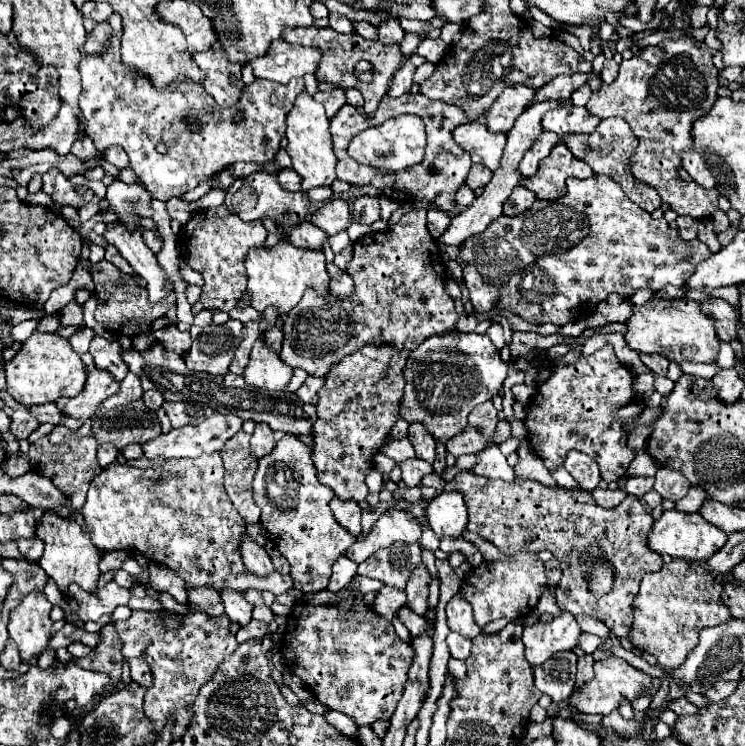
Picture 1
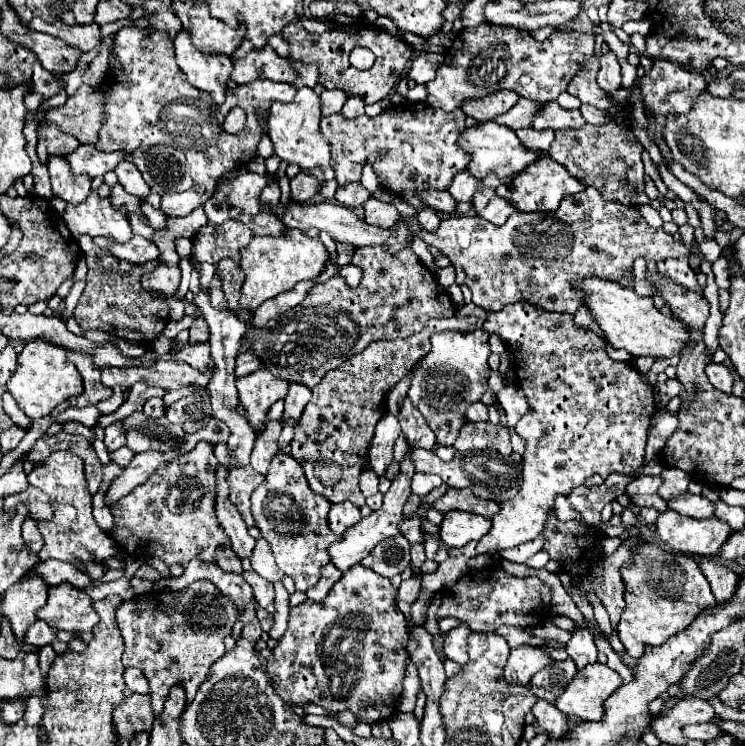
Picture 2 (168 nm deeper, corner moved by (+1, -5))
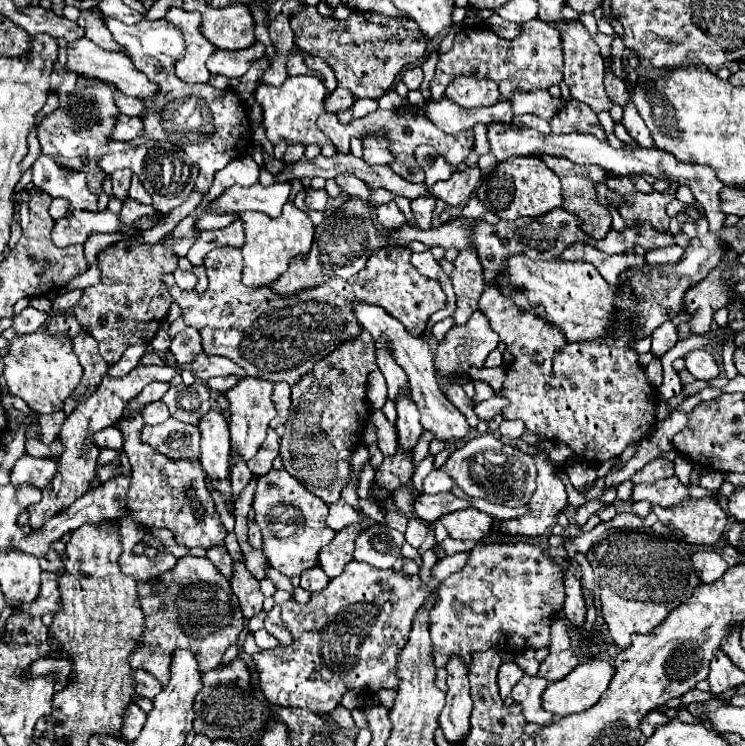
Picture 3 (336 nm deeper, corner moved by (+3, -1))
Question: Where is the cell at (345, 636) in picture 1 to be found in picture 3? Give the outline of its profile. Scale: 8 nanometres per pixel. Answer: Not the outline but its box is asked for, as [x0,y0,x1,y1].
[253,561,427,713]

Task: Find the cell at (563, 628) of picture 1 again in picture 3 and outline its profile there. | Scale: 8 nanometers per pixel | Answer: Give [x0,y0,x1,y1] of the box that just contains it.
[499,661,525,705]

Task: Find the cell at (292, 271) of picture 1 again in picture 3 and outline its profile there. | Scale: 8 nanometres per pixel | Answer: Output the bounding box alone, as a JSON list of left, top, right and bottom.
[241,203,313,289]

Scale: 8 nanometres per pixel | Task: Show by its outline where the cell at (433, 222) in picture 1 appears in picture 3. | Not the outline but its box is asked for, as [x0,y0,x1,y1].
[411,197,435,229]

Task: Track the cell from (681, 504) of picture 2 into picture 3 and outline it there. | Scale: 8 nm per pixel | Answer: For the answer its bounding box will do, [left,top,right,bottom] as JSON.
[633,475,689,507]

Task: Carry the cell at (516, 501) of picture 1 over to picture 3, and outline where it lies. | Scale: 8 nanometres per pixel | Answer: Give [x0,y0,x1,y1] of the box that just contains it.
[413,493,471,523]

